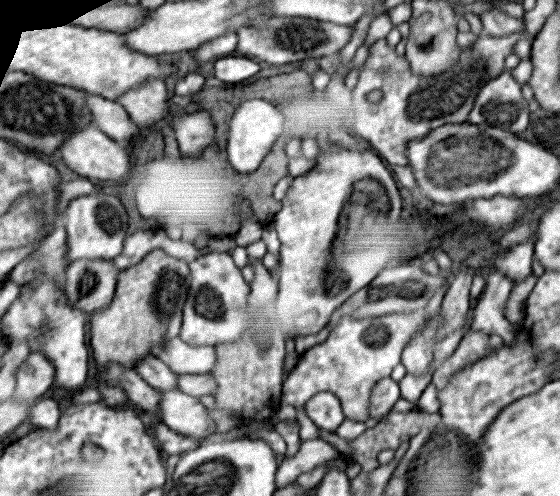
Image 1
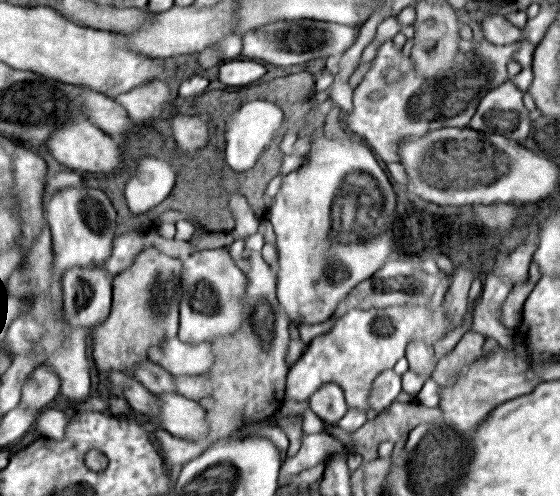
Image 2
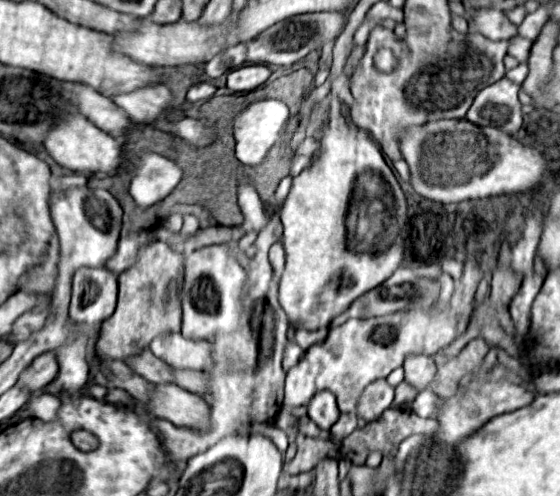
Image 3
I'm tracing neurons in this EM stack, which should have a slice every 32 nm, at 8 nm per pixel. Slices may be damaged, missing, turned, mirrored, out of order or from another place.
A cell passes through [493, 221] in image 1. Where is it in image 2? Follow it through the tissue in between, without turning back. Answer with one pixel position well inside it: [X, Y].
[497, 215]

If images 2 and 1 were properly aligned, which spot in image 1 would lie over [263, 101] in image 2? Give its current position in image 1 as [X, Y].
[261, 100]

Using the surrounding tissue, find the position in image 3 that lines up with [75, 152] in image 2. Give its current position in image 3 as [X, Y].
[77, 154]

